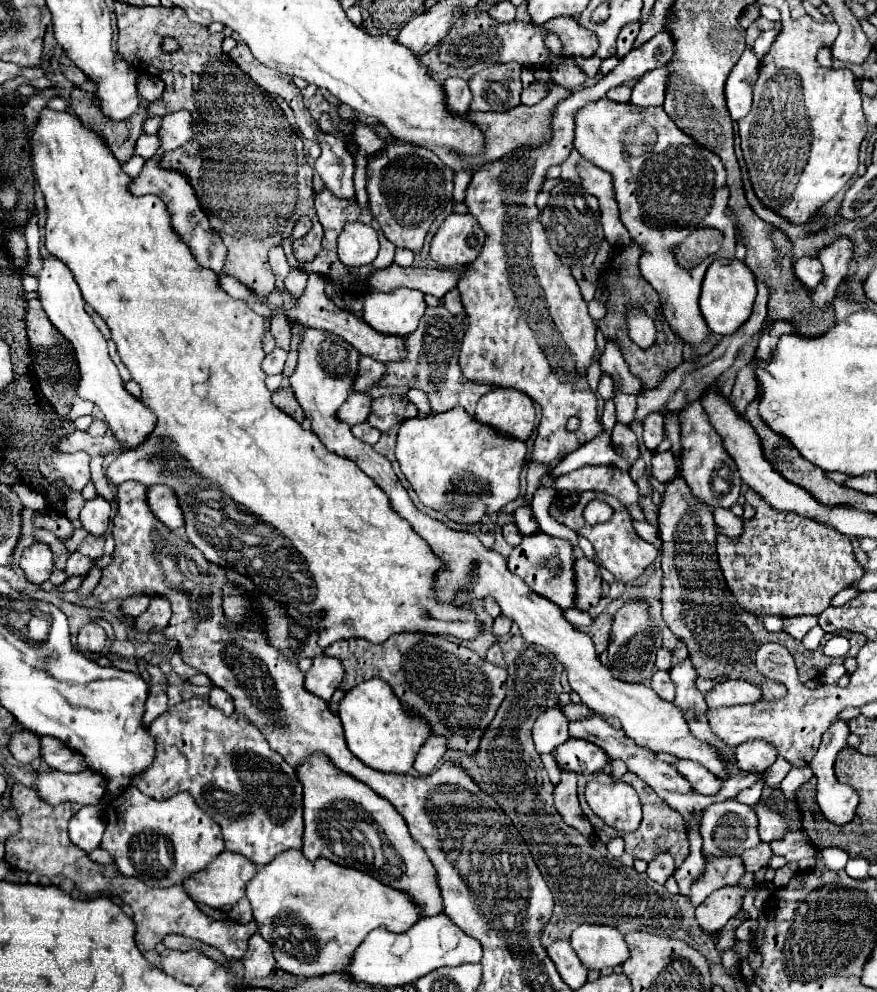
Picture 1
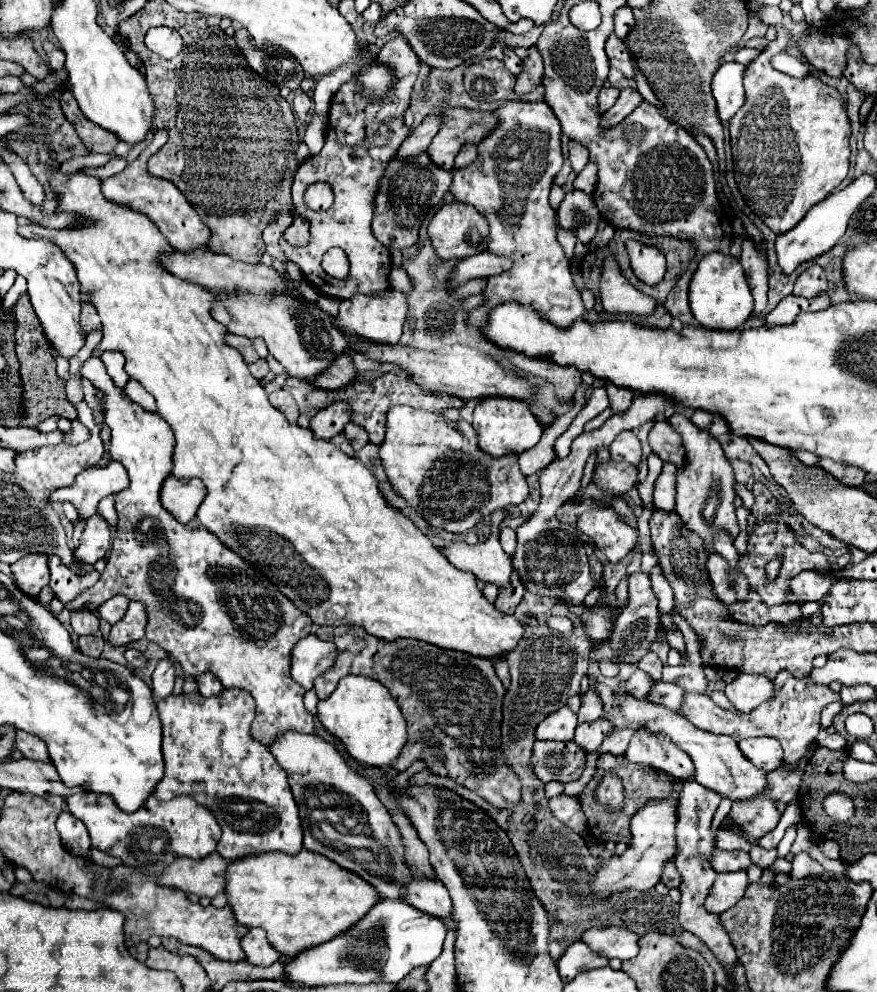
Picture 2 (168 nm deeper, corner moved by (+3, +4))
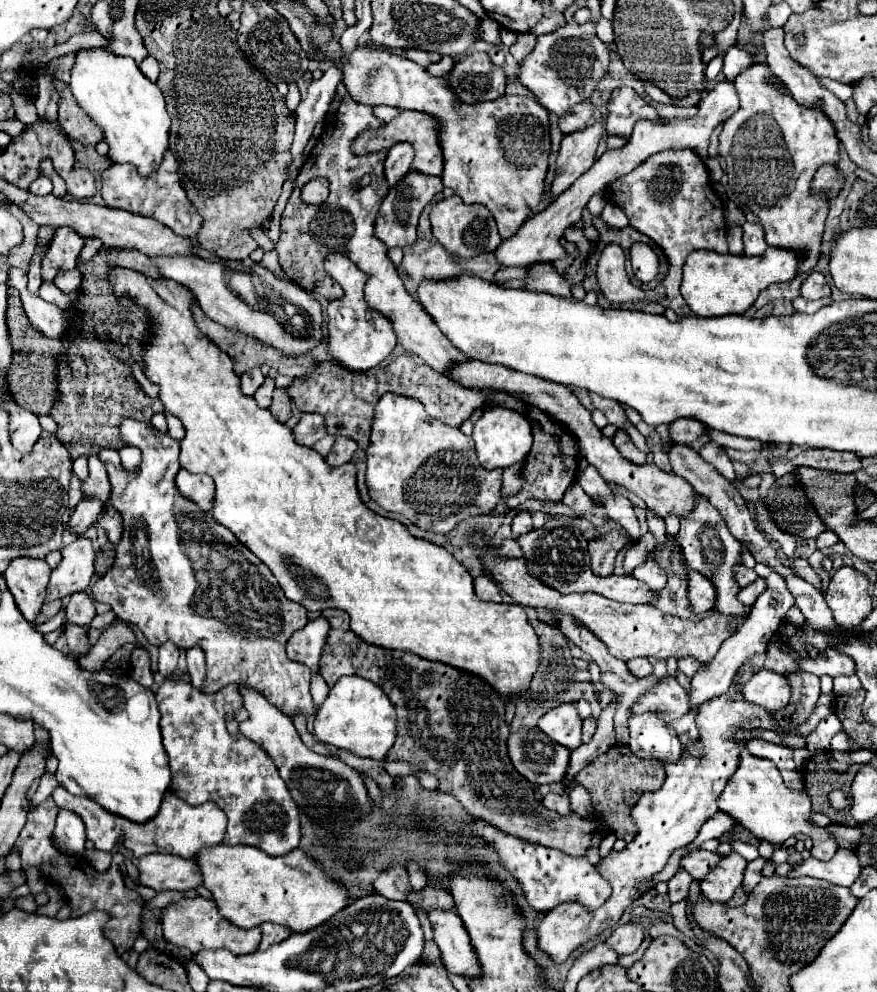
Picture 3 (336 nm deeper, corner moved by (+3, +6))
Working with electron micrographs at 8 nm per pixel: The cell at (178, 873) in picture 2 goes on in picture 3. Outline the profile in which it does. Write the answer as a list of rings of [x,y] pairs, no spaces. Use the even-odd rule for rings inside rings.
[[[149,854],[139,860],[139,882],[157,892],[203,886],[199,864],[193,858]]]

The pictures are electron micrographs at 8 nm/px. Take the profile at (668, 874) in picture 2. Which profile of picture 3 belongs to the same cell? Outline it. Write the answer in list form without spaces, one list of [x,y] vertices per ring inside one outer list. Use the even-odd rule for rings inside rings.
[[[681,868],[681,870],[667,882],[667,886],[669,886],[669,900],[671,900],[671,902],[685,900],[687,892],[689,892],[689,880],[691,880],[689,872],[685,872],[685,868]]]

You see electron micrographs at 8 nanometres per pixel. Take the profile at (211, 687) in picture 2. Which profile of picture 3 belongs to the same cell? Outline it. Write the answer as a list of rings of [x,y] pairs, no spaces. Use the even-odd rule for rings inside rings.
[[[195,646],[195,648],[187,650],[187,670],[191,676],[191,684],[201,690],[201,686],[205,684],[205,674],[207,674],[205,654],[201,652],[201,648]]]

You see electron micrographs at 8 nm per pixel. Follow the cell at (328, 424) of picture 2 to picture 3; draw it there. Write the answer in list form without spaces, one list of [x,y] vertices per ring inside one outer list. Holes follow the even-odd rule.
[[[303,414],[299,424],[293,428],[295,438],[303,446],[313,446],[317,440],[327,436],[325,418],[321,414]]]

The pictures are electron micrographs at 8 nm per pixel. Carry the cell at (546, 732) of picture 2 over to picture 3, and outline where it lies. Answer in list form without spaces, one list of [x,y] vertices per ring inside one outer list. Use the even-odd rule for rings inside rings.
[[[561,704],[549,710],[539,720],[539,730],[545,732],[553,742],[575,750],[581,744],[581,718],[575,704]]]

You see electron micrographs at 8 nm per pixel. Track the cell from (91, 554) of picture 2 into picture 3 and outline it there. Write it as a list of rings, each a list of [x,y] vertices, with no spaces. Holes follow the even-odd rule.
[[[77,538],[73,544],[61,550],[63,560],[51,572],[51,580],[47,585],[47,602],[65,598],[79,590],[85,590],[95,572],[95,546],[91,538]]]

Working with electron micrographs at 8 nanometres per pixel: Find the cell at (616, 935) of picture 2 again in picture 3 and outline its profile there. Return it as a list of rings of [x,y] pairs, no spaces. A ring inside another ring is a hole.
[[[625,924],[625,926],[617,926],[615,932],[605,940],[605,944],[615,950],[619,956],[623,954],[633,954],[637,952],[637,948],[643,942],[643,930],[635,924]]]

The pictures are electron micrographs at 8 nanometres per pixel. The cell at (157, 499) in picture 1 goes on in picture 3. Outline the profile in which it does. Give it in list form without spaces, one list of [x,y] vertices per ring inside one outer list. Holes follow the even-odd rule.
[[[179,470],[177,474],[177,490],[193,500],[203,512],[209,512],[211,510],[211,500],[213,500],[213,492],[215,492],[215,484],[211,480],[211,476],[205,476],[205,474],[191,474],[187,470]]]

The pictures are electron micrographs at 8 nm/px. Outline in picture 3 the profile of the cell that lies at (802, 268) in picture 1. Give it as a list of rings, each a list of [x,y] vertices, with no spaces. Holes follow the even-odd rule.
[[[813,270],[805,282],[801,284],[801,296],[805,300],[819,300],[823,296],[831,296],[831,290],[829,290],[829,284],[825,280],[825,276],[819,272],[819,270]]]

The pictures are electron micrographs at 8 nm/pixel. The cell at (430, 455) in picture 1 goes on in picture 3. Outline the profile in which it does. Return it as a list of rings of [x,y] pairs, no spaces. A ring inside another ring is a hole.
[[[385,394],[375,408],[375,422],[371,428],[371,446],[367,448],[367,486],[371,498],[389,512],[399,512],[417,524],[421,530],[451,532],[459,522],[483,514],[491,514],[499,502],[501,468],[485,470],[481,464],[467,460],[467,436],[445,422],[431,418],[423,404],[413,398]]]

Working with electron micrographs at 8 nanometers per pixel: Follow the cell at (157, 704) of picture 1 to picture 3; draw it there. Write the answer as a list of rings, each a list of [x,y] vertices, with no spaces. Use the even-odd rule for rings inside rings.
[[[165,642],[159,646],[159,674],[163,678],[169,678],[175,672],[177,658],[179,658],[177,646],[173,646],[171,642]]]

